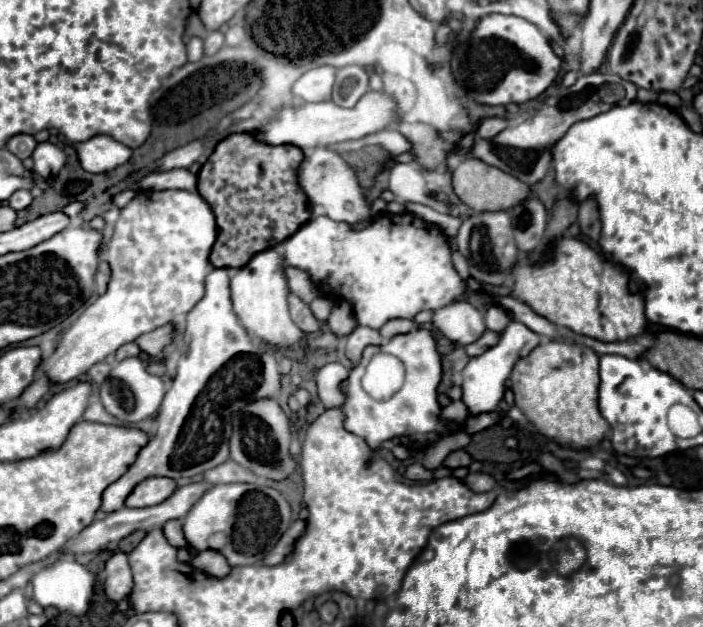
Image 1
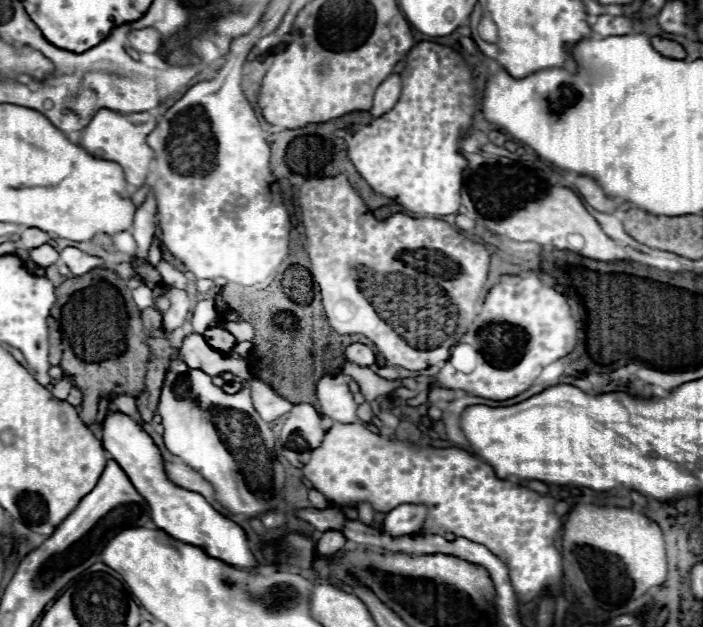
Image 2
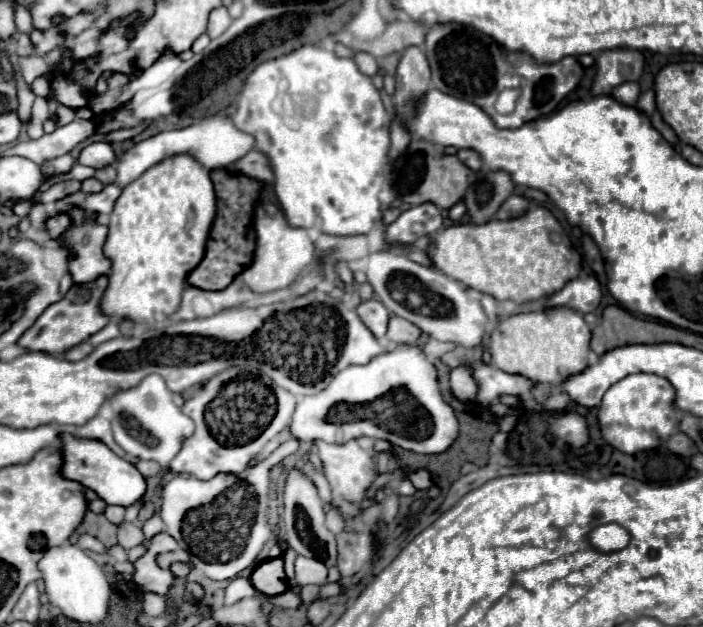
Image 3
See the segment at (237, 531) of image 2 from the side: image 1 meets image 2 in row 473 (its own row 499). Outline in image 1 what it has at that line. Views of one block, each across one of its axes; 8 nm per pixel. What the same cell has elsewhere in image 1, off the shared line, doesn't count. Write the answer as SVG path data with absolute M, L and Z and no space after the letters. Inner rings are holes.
M146 478L142 480L126 498L126 506L144 508L164 502L176 490L176 482L172 478Z

